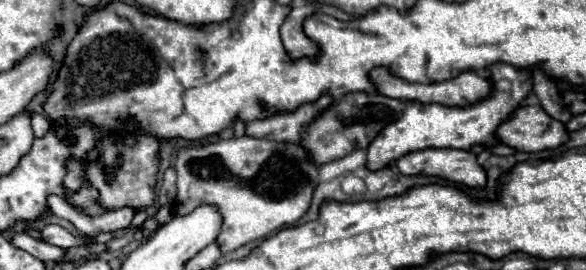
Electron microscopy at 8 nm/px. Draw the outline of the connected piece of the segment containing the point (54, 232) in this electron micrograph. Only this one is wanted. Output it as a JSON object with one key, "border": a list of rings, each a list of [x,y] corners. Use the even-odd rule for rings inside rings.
{"border":[[[48,224],[42,228],[42,240],[46,244],[52,244],[52,246],[58,246],[58,248],[72,248],[72,246],[82,246],[82,244],[88,244],[92,242],[94,238],[78,238],[78,236],[72,236],[66,228],[58,226],[58,224]]]}

